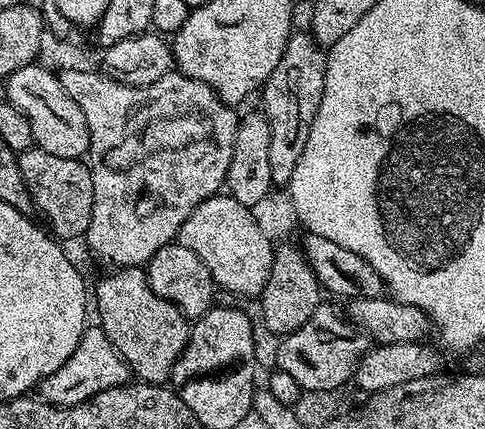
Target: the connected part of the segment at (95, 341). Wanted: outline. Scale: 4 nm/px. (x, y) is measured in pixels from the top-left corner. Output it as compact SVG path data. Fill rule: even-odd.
M88 327L81 335L81 343L53 375L49 375L37 386L38 400L50 405L80 405L101 391L109 391L118 385L126 385L129 381L129 370L123 356L109 343L109 335L105 335L102 327Z

